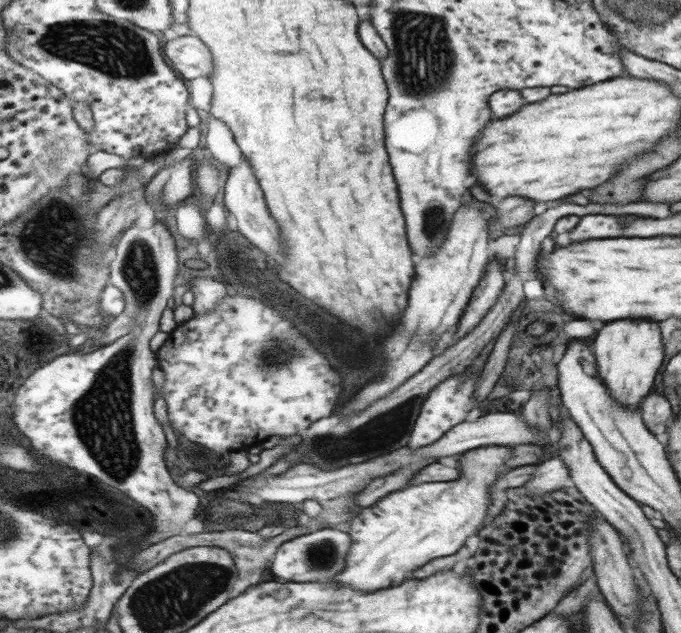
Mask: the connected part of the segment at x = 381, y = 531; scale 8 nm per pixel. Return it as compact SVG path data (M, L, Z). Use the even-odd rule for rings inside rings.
M486 446L466 452L458 458L458 480L410 486L388 494L370 508L362 508L349 526L352 546L346 568L338 574L336 582L364 592L398 586L402 584L406 572L412 572L434 558L456 554L464 546L466 538L477 534L486 520L490 486L508 470L506 462L510 458L512 452L506 446Z

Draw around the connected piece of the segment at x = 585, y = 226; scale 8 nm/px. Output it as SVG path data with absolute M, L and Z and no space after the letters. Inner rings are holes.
M592 214L584 216L576 230L572 230L570 240L592 240L592 238L620 238L624 236L624 224L626 220L620 216L604 216L604 214Z

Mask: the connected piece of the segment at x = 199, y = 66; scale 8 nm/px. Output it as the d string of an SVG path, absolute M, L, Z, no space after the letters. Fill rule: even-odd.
M196 34L178 37L173 41L166 41L168 58L189 81L200 76L210 78L217 69L215 54L211 46Z

